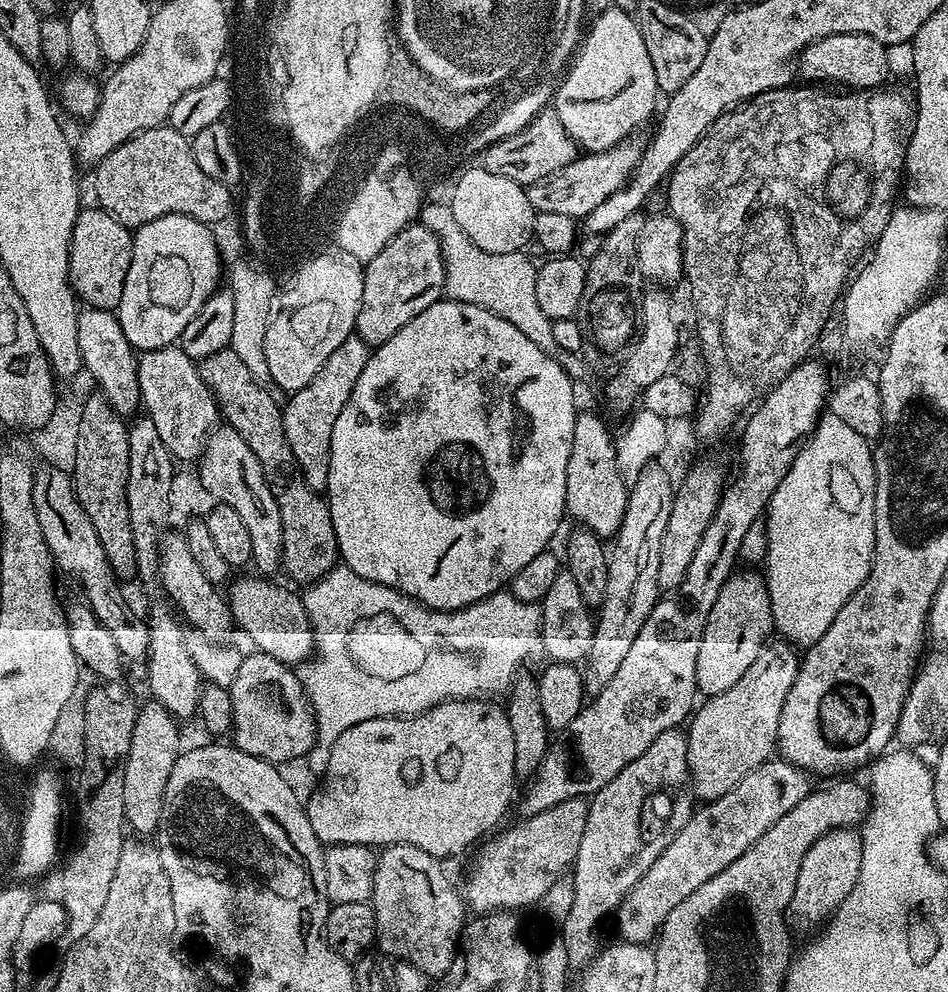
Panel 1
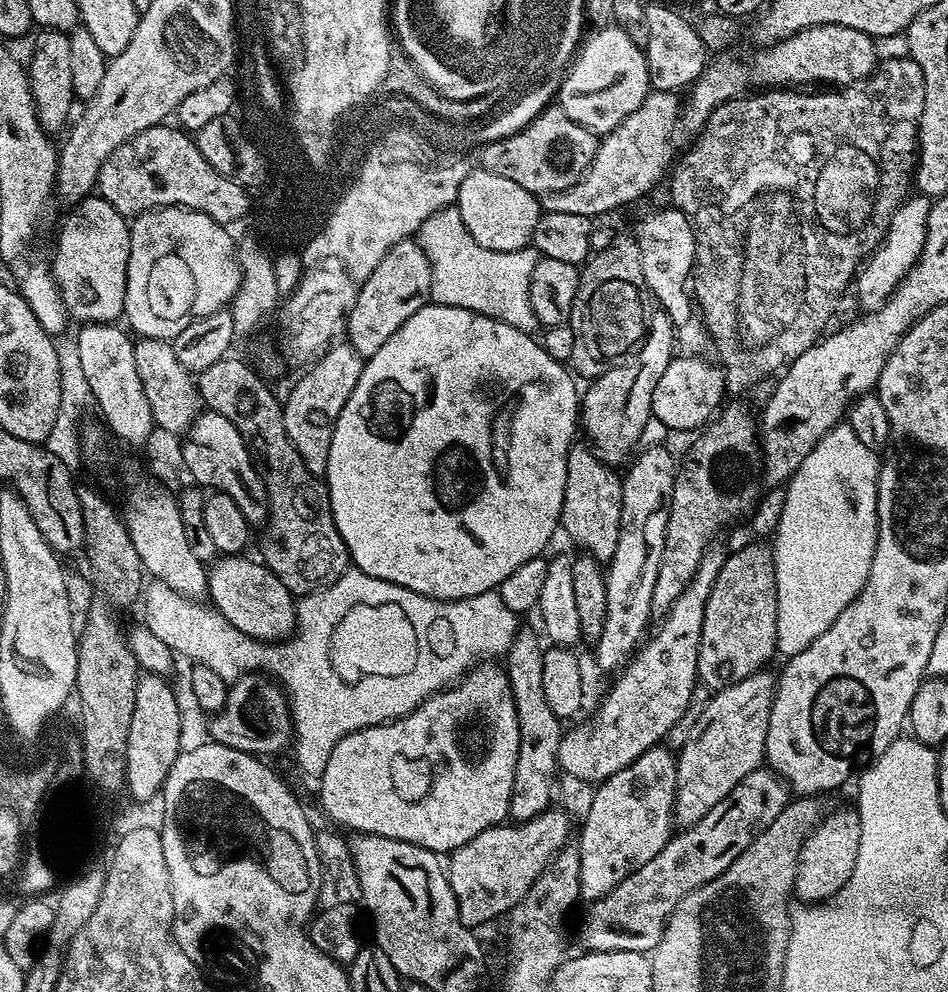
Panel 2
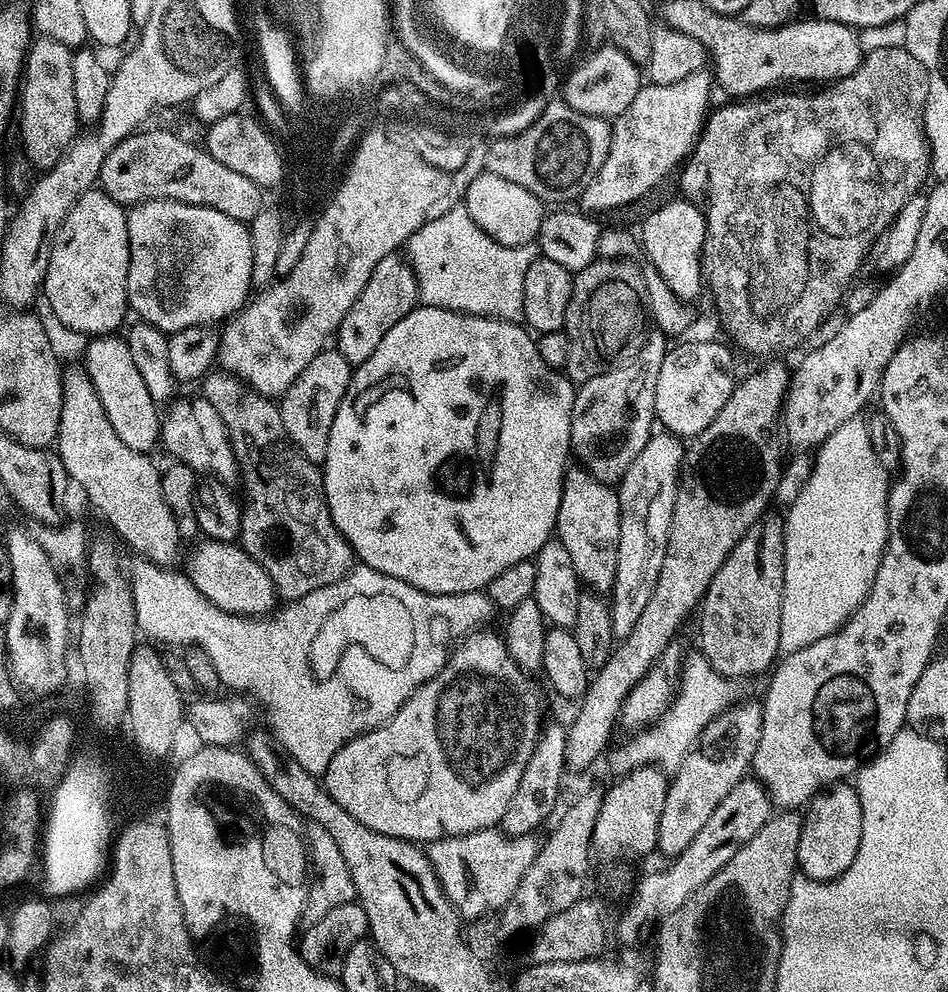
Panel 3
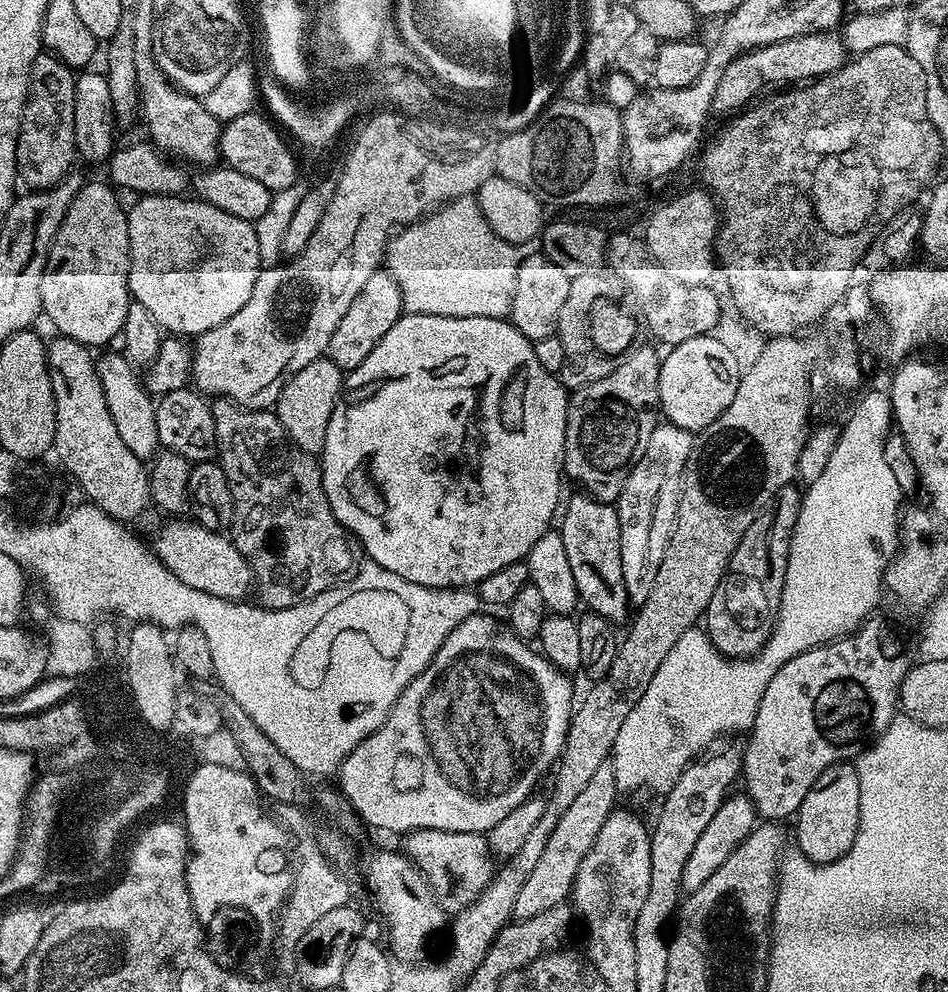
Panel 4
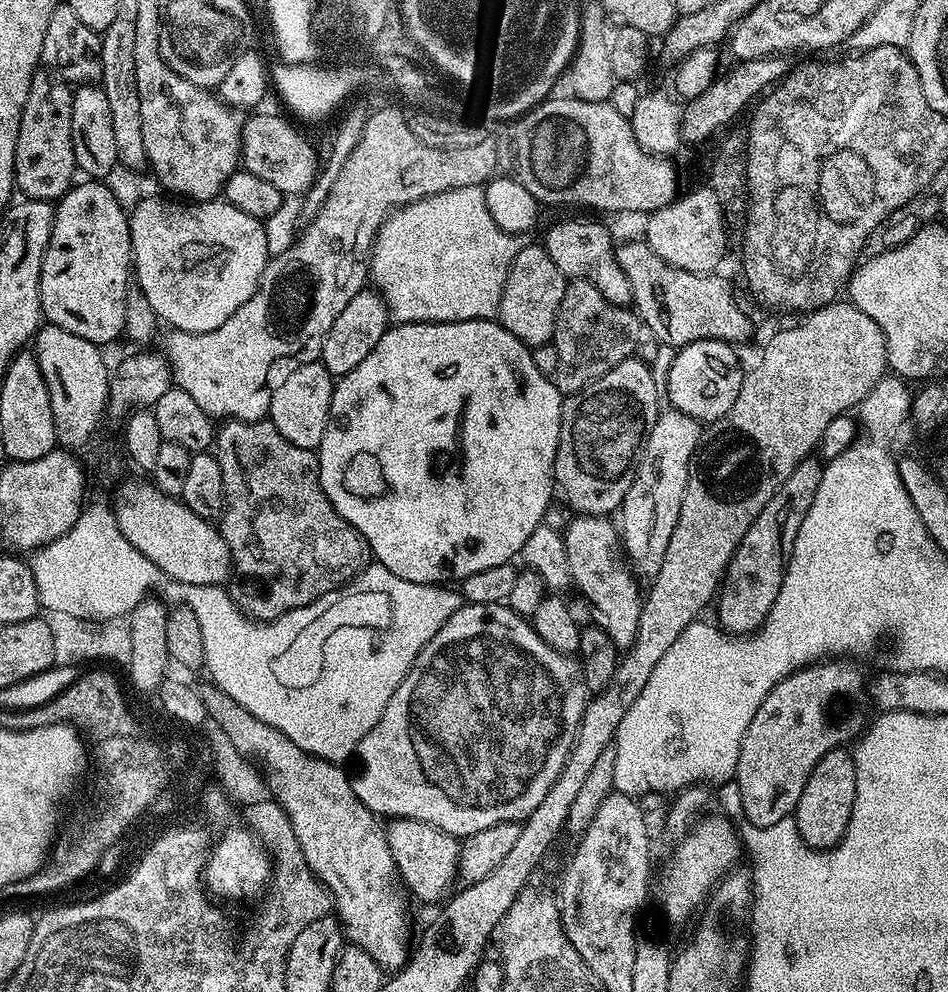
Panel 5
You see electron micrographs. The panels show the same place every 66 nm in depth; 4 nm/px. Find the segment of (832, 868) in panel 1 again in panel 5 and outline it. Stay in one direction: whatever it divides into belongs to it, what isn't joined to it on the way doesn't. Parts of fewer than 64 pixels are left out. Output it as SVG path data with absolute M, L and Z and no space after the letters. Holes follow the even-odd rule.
M844 746L830 750L820 759L818 766L814 766L810 778L806 778L802 798L798 798L794 813L798 834L802 834L811 848L835 848L848 829L855 797L856 767L852 752Z

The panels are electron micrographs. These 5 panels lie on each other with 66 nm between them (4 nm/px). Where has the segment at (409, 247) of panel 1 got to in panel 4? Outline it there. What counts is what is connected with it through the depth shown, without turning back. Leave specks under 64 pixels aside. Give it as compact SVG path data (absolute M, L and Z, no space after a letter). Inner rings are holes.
M378 270L370 274L366 286L358 290L358 298L350 302L350 310L342 314L342 322L338 322L334 334L330 334L327 359L336 363L341 373L353 372L365 360L366 354L370 354L370 350L374 350L374 346L382 342L382 334L386 334L386 330L390 330L390 326L394 326L394 322L400 320L403 312L402 294L391 274L386 270Z

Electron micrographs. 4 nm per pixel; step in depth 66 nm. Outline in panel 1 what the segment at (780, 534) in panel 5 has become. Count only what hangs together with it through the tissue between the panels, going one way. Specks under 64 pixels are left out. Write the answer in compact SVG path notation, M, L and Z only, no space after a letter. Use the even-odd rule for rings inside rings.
M736 570L729 576L727 582L718 590L718 598L710 609L710 618L706 618L706 630L702 634L702 646L698 646L698 666L696 667L696 690L701 697L707 698L722 694L730 686L738 682L742 674L750 668L759 651L769 642L774 632L772 623L772 607L768 582L756 570Z

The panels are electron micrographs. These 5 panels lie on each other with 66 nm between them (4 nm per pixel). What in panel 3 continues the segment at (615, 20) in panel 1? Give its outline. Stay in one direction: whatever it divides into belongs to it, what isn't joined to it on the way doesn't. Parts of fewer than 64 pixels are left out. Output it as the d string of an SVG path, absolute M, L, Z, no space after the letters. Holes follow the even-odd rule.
M600 46L595 50L597 52L593 56L585 58L584 64L571 69L572 77L570 72L562 84L562 99L565 104L587 116L615 118L626 110L626 106L630 106L630 102L634 102L634 94L638 94L642 86L642 68L620 47Z

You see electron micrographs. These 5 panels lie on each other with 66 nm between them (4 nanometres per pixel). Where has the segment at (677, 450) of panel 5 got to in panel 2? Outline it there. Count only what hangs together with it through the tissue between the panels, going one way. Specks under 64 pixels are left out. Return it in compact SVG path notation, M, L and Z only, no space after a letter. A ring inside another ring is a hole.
M648 446L643 450L644 453L641 451L627 465L628 473L622 476L624 489L618 550L614 550L614 558L606 568L606 626L602 626L602 638L594 642L596 664L604 672L619 669L635 653L645 639L644 627L648 619L654 616L654 578L658 578L658 566L662 562L668 503L678 475L678 464L672 461L664 446Z

